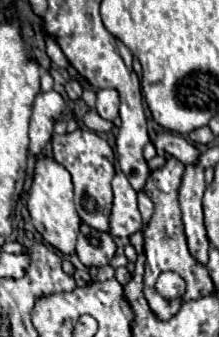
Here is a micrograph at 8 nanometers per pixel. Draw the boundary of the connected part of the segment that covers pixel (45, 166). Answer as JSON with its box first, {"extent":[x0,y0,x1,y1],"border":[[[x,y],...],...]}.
{"extent":[28,157,80,255],"border":[[[38,157],[34,165],[34,179],[28,193],[28,211],[32,215],[32,225],[44,237],[44,241],[56,247],[60,253],[70,255],[74,253],[76,235],[80,227],[80,217],[74,209],[74,193],[72,193],[72,179],[66,167],[56,163],[52,157]]]}

